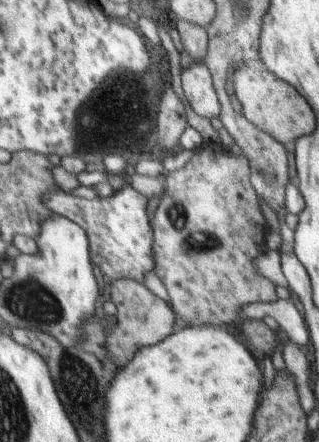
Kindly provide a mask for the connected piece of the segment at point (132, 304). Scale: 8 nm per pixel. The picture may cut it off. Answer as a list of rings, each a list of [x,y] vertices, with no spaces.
[[[113,279],[107,298],[116,307],[116,324],[108,331],[108,358],[114,360],[118,367],[130,362],[137,349],[153,345],[172,332],[174,314],[172,310],[150,289],[132,279]]]

